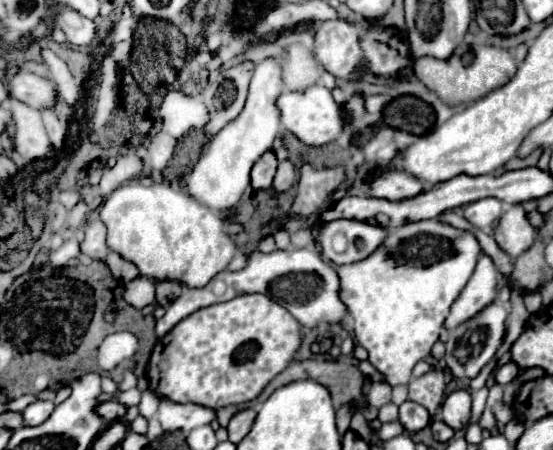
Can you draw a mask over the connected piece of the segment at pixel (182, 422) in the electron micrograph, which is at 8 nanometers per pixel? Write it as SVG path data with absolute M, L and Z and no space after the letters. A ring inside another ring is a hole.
M160 399L158 419L166 433L172 431L190 431L200 425L208 425L216 419L216 411L202 405L180 405L170 399Z

